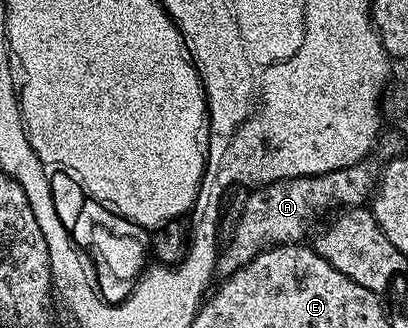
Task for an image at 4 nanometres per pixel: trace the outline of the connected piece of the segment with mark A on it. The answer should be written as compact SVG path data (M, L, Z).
M369 163L325 173L321 177L296 177L254 188L247 199L243 217L232 226L234 237L220 250L216 272L221 275L234 273L265 249L300 242L317 217L323 216L328 209L337 211L342 207L364 206L374 189L375 169L373 173Z

